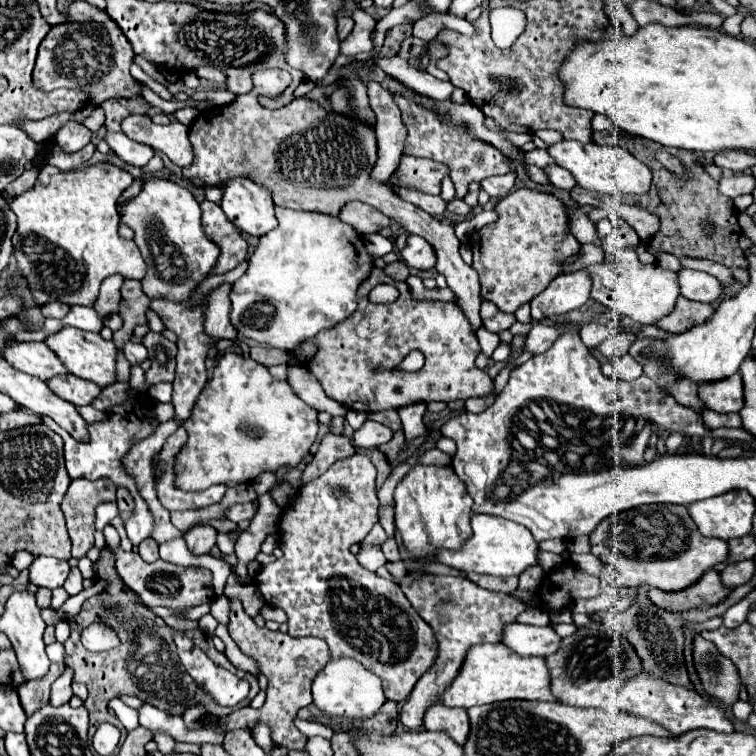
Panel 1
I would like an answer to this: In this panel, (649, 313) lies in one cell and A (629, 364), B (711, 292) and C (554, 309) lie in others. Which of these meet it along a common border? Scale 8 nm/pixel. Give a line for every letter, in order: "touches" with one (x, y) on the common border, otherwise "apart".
A: apart
B: touches (678, 284)
C: touches (590, 277)

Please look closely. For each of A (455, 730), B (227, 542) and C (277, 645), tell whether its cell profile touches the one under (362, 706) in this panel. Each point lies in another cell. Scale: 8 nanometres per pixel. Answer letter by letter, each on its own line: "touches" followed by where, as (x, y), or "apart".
A: apart
B: apart
C: touches (314, 677)

